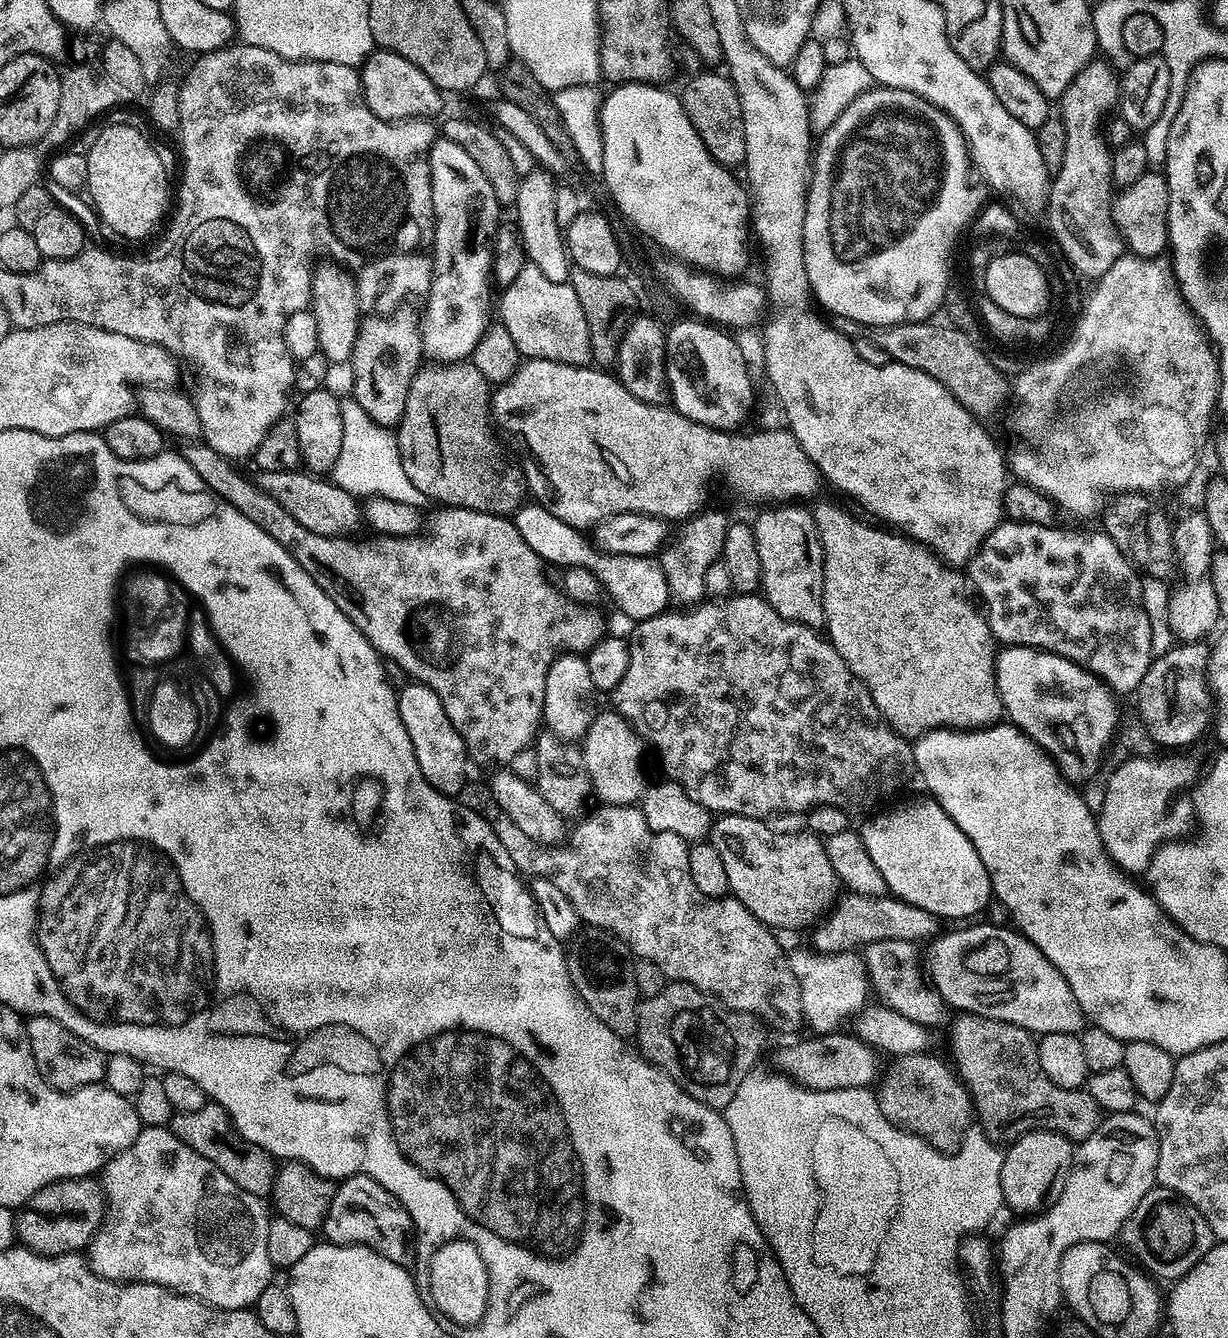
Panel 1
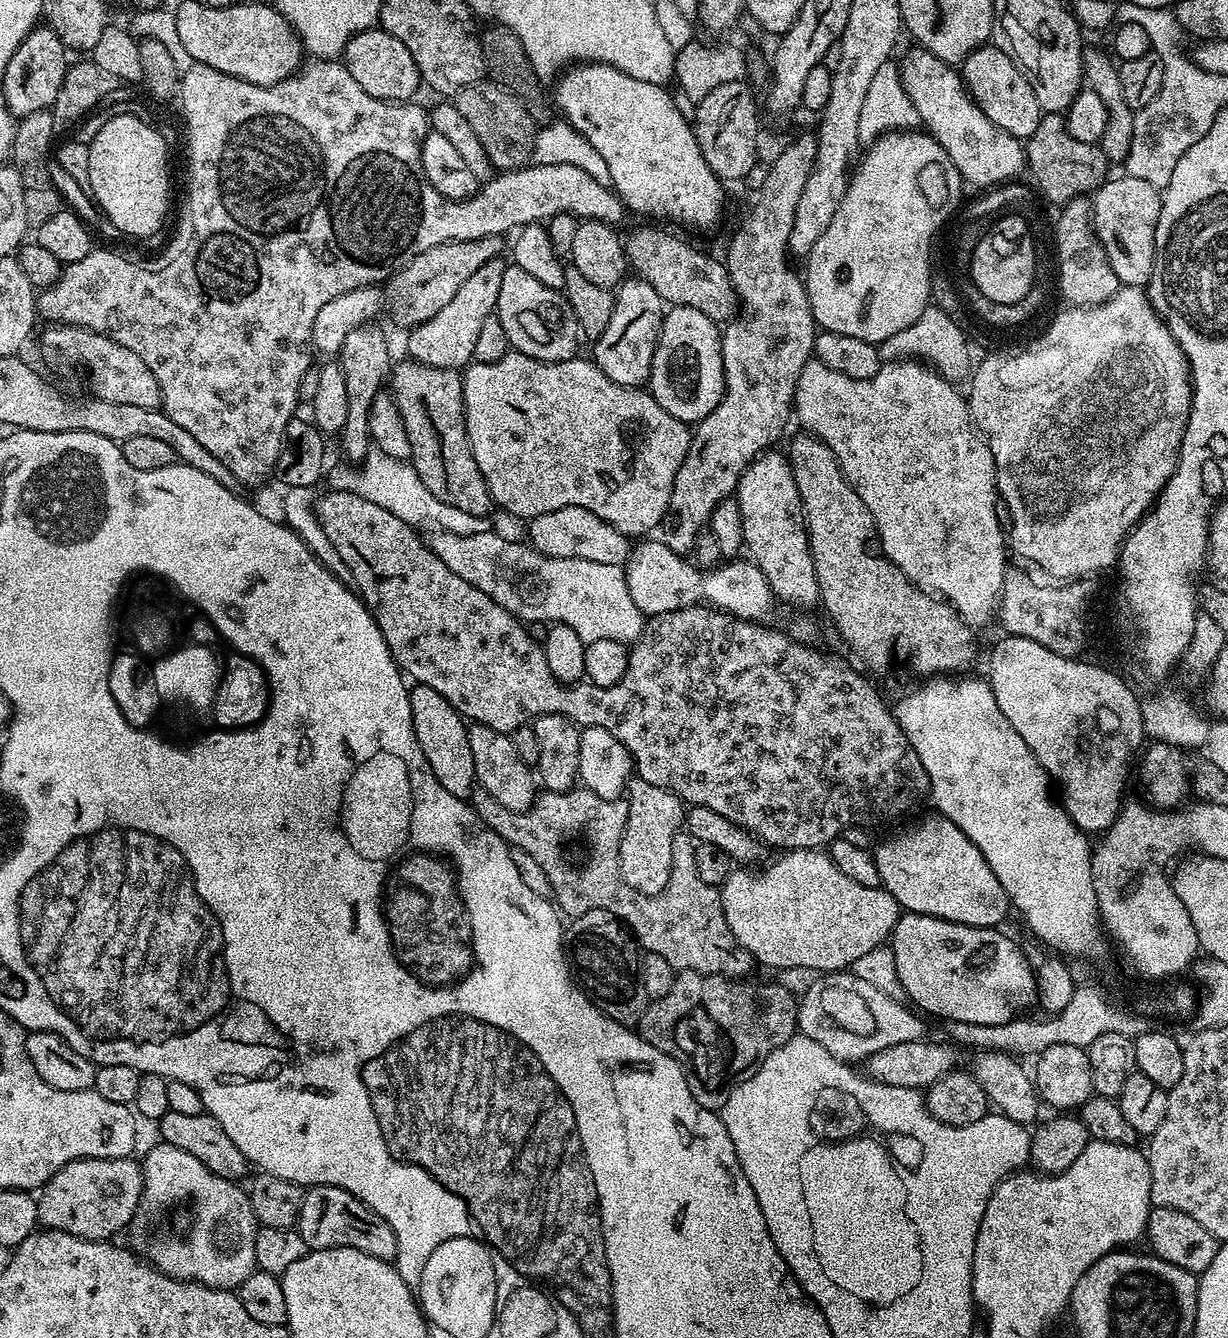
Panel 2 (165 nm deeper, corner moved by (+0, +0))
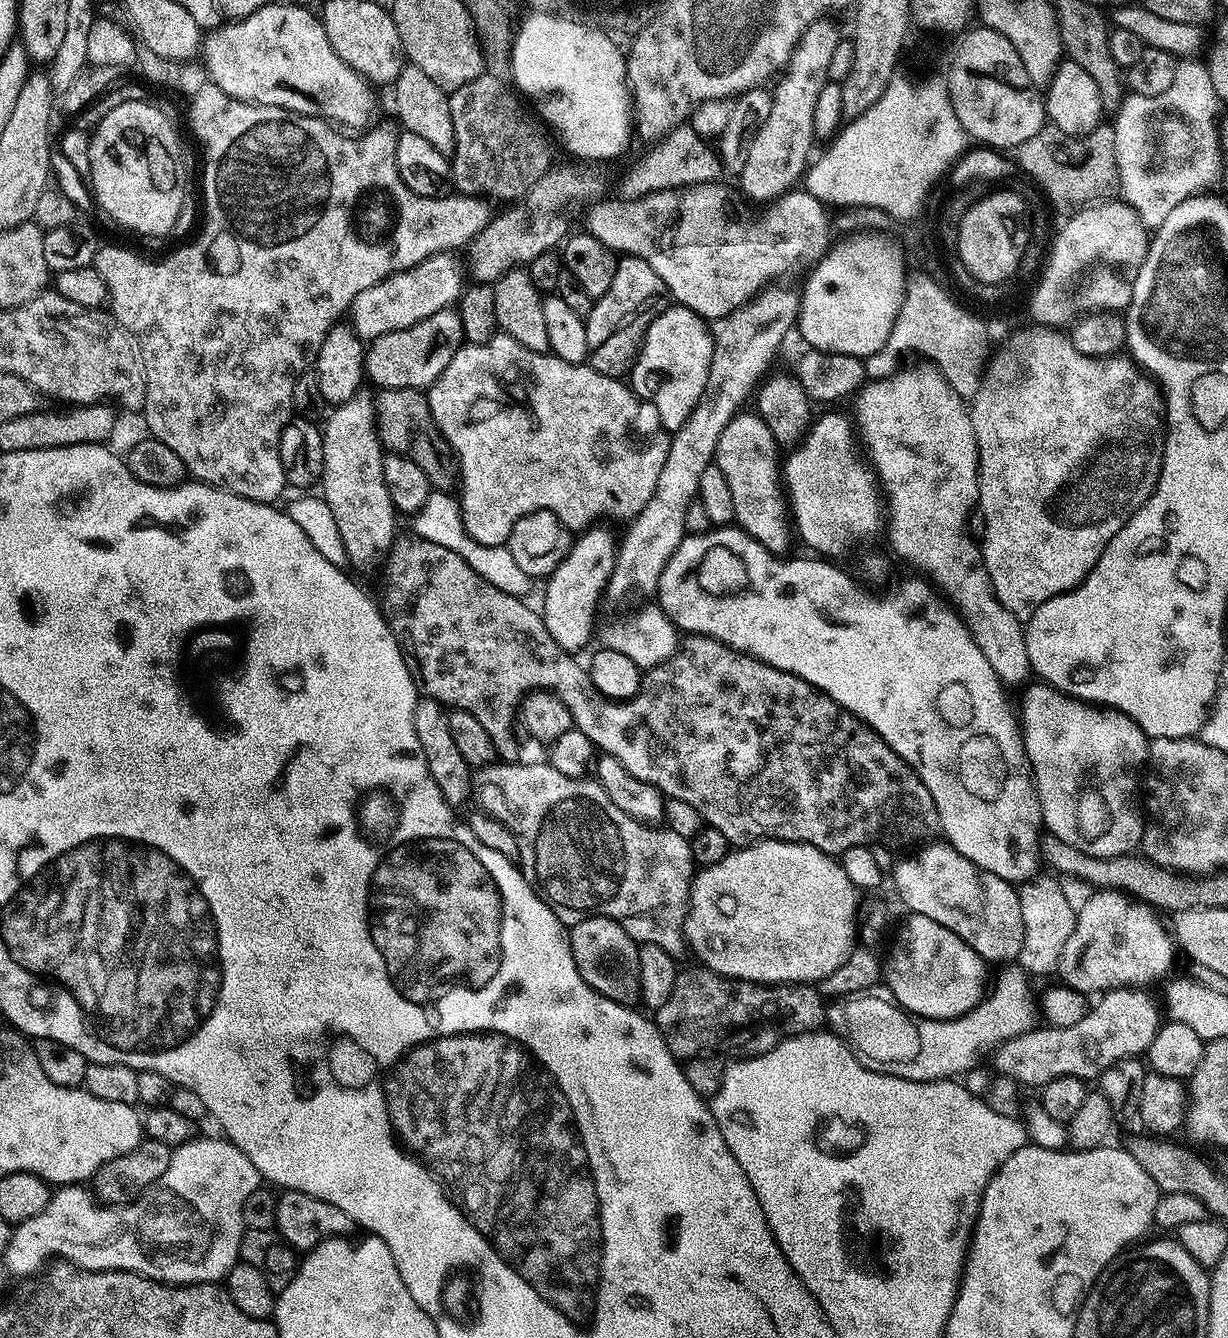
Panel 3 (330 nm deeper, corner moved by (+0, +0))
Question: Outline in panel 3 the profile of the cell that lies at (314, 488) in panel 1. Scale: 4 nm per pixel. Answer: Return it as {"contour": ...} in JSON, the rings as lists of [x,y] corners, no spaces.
{"contour":[[[400,534],[393,540],[387,558],[388,561],[384,564],[384,589],[381,590],[380,596],[378,595],[378,607],[383,612],[388,627],[395,634],[396,641],[400,643],[400,650],[405,655],[404,661],[410,670],[412,681],[427,699],[438,700],[452,710],[474,714],[474,718],[478,718],[478,722],[486,726],[486,734],[490,734],[496,747],[497,757],[501,761],[516,762],[521,759],[522,744],[516,740],[514,727],[518,720],[520,701],[530,692],[543,690],[562,698],[562,702],[570,710],[574,727],[582,730],[586,738],[590,738],[590,742],[596,745],[604,756],[616,758],[626,766],[630,774],[634,774],[634,778],[647,784],[655,784],[665,797],[690,802],[690,806],[698,810],[701,821],[707,827],[717,828],[722,830],[722,834],[726,834],[729,845],[747,846],[758,840],[792,840],[795,844],[809,844],[823,852],[839,854],[850,850],[850,846],[875,845],[874,842],[879,836],[884,844],[919,845],[935,837],[932,835],[937,835],[940,826],[938,810],[922,778],[918,778],[913,768],[869,724],[859,720],[854,713],[847,712],[841,704],[831,700],[826,693],[820,692],[810,682],[786,670],[778,670],[761,660],[755,660],[748,653],[734,650],[729,644],[723,644],[721,640],[688,634],[679,641],[679,650],[674,655],[643,673],[642,687],[637,696],[631,696],[629,700],[611,700],[596,690],[587,667],[583,663],[579,664],[576,661],[579,659],[573,653],[562,650],[562,646],[558,646],[558,642],[550,638],[550,630],[546,630],[543,615],[537,609],[535,612],[527,604],[529,602],[527,599],[506,594],[498,590],[498,586],[486,582],[486,578],[482,578],[468,563],[458,558],[454,550],[446,550],[446,546],[438,546],[438,542],[430,542],[415,534],[409,536]]]}

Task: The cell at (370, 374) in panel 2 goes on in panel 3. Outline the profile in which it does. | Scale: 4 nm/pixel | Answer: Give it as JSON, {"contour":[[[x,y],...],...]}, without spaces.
{"contour":[[[367,390],[355,392],[350,399],[331,409],[328,421],[323,421],[322,454],[324,455],[324,472],[319,483],[324,484],[322,497],[333,511],[338,532],[345,543],[346,554],[353,565],[368,564],[375,556],[381,556],[391,547],[398,534],[396,519],[398,513],[390,502],[390,490],[386,490],[382,478],[382,462],[386,452],[380,443],[380,434],[376,431],[376,401],[373,393]]]}

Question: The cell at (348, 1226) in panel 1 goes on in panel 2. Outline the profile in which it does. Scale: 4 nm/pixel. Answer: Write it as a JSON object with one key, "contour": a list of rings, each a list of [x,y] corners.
{"contour":[[[314,1184],[305,1191],[300,1216],[294,1225],[302,1242],[310,1250],[327,1248],[353,1248],[362,1250],[379,1260],[395,1261],[398,1254],[398,1238],[386,1222],[370,1206],[366,1206],[354,1194],[329,1184]]]}

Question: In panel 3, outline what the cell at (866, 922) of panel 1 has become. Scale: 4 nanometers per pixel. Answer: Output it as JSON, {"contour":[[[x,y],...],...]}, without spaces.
{"contour":[[[758,840],[754,844],[737,847],[729,851],[722,862],[709,868],[700,868],[692,878],[692,895],[688,901],[688,917],[684,920],[684,934],[687,947],[697,956],[699,963],[719,976],[730,976],[733,980],[749,980],[755,984],[811,984],[824,980],[852,952],[858,944],[858,916],[856,911],[860,908],[861,893],[846,878],[846,870],[842,870],[839,859],[833,858],[829,853],[818,850],[809,844],[795,844],[792,840]]]}

